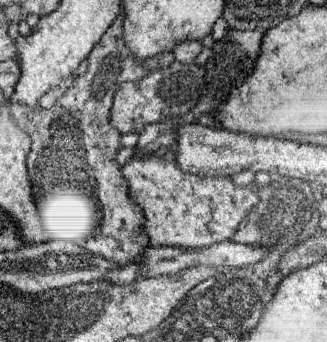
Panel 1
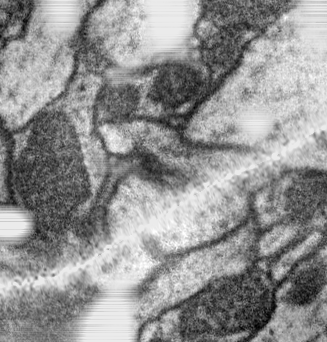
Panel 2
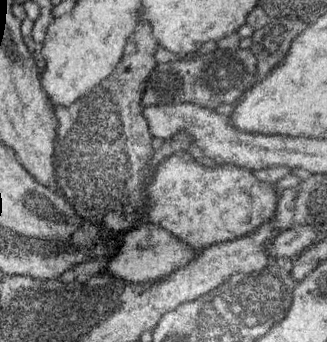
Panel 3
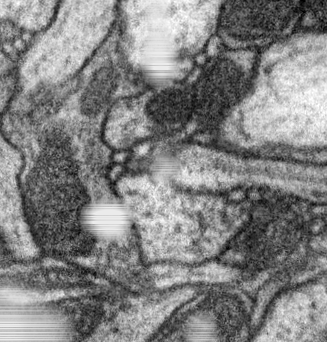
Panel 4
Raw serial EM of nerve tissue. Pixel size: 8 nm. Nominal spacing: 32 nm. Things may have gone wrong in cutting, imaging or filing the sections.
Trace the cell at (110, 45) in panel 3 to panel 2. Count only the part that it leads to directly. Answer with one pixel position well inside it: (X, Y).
(31, 71)

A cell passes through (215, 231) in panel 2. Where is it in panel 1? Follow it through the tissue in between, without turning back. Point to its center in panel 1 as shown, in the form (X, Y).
(181, 210)

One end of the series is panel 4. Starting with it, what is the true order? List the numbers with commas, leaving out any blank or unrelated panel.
4, 1, 3, 2

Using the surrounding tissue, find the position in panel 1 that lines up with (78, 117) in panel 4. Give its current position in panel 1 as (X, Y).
(86, 101)

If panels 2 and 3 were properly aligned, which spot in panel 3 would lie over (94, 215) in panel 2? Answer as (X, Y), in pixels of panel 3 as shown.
(134, 197)

